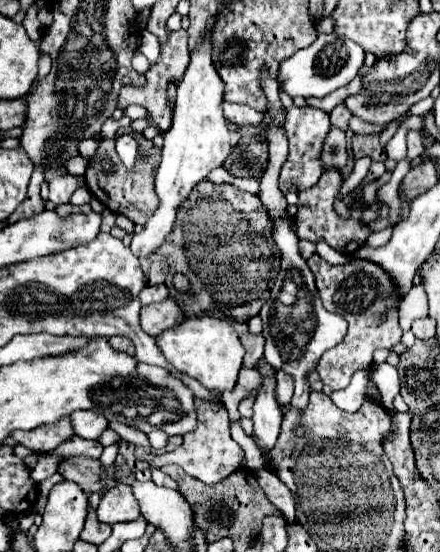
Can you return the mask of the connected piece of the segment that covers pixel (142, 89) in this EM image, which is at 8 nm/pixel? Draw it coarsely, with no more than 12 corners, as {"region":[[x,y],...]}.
{"region":[[186,30],[168,34],[144,86],[124,86],[118,108],[140,104],[162,132],[170,130],[166,94],[190,62]]}

